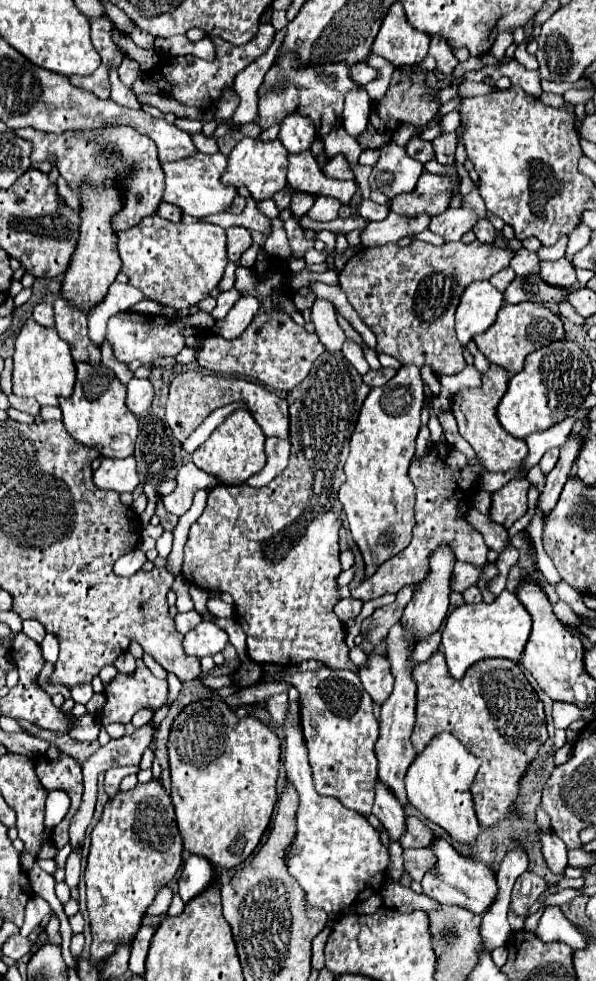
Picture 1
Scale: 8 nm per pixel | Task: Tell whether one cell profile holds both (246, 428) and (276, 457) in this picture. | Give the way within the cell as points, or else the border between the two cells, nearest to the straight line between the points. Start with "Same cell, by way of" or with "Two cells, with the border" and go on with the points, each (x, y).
Two cells, with the border (246, 484), (246, 482), (251, 477), (257, 476), (263, 470), (263, 467), (265, 467), (266, 465), (267, 456), (264, 450), (266, 436)

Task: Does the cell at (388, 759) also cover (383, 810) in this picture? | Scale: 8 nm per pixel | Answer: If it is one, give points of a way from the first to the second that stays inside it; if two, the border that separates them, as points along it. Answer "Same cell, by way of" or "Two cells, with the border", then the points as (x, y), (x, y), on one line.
Two cells, with the border (377, 782), (390, 789), (404, 808)

